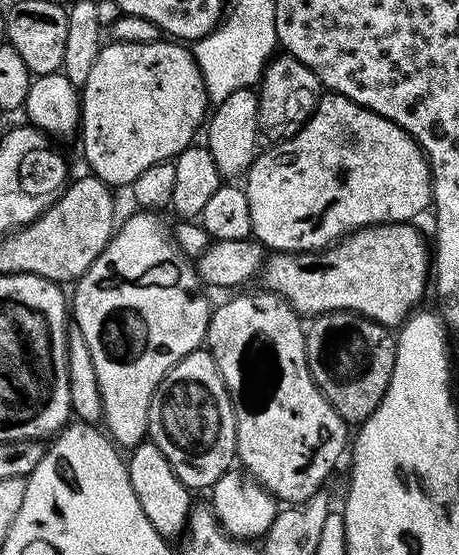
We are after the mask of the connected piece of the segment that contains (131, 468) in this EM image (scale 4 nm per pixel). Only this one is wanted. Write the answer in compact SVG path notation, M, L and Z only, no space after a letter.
M147 438L135 448L129 449L126 469L132 482L132 491L136 493L136 502L140 502L140 510L144 510L156 534L167 538L181 537L186 531L186 520L190 517L192 492L184 486L184 482L180 482L180 478L176 478L172 466L168 466L168 458L164 458L164 453L160 451L160 446Z

